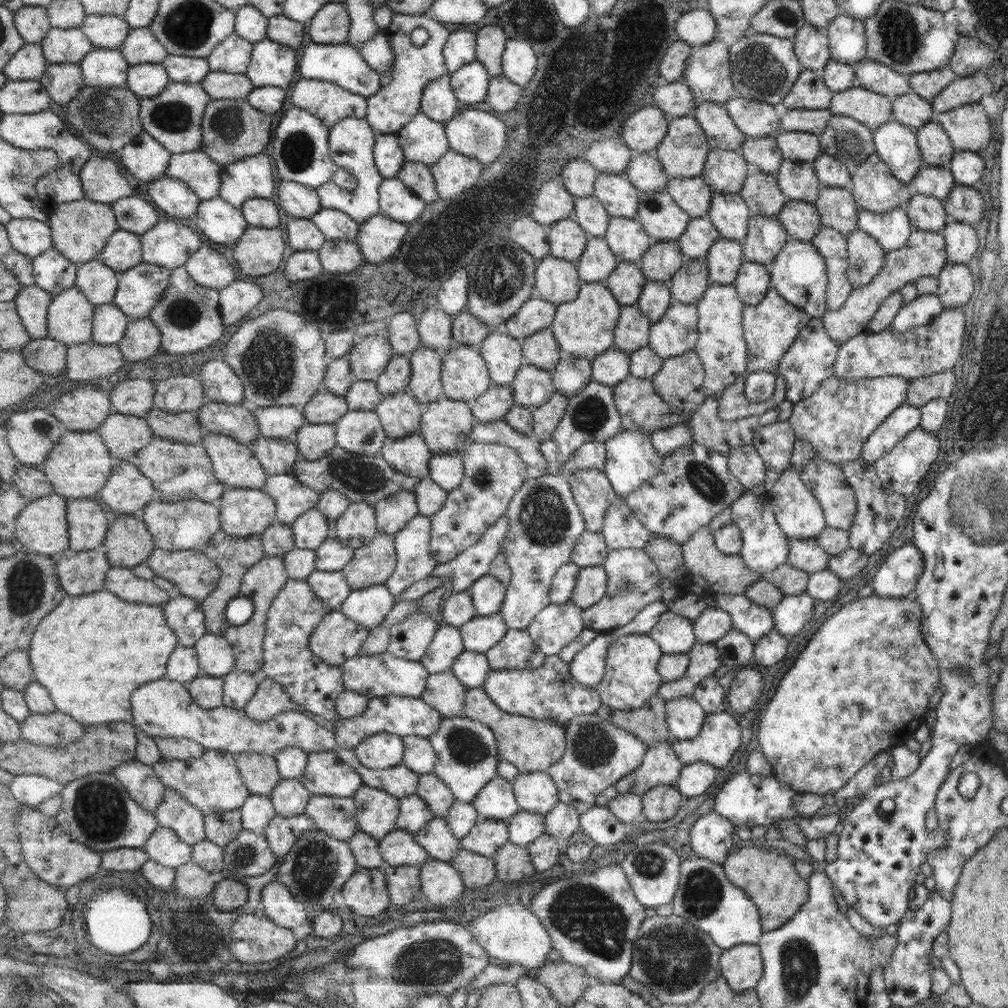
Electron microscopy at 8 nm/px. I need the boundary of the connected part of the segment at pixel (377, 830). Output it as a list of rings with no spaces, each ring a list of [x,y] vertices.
[[[361,785],[354,796],[358,805],[358,828],[377,841],[397,828],[401,802],[393,794],[369,785]]]

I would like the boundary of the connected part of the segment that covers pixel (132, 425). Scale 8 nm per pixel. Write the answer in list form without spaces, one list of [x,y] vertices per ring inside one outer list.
[[[115,411],[107,418],[106,422],[103,422],[103,425],[97,432],[103,437],[116,461],[129,460],[131,456],[137,455],[142,448],[151,445],[152,439],[155,436],[154,431],[145,418],[121,414]]]

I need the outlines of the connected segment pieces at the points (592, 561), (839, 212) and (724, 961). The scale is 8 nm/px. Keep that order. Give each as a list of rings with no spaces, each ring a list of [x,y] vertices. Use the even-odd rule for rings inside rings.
[[[586,530],[578,540],[572,561],[585,568],[587,566],[602,566],[608,559],[611,548],[607,546],[606,538],[602,532],[596,533]]]
[[[821,186],[817,200],[812,202],[821,225],[828,226],[846,236],[856,229],[858,207],[846,188]]]
[[[735,945],[721,954],[721,977],[735,992],[754,989],[762,979],[762,957],[757,945]]]

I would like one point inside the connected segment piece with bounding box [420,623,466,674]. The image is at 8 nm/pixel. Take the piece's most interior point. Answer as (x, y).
(448, 645)

